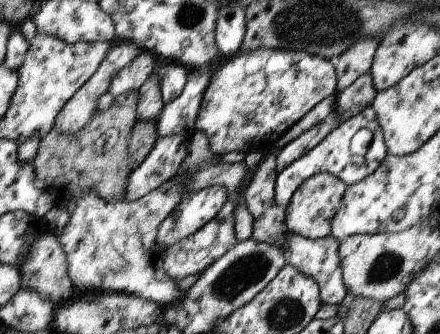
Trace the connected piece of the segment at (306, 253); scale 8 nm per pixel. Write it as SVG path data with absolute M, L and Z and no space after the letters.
M287 234L285 240L285 252L291 253L287 264L295 266L297 270L302 271L307 277L315 279L315 282L321 287L321 299L324 304L341 304L347 296L347 288L343 282L343 268L339 260L340 241L333 235L320 239L303 238L299 234Z

